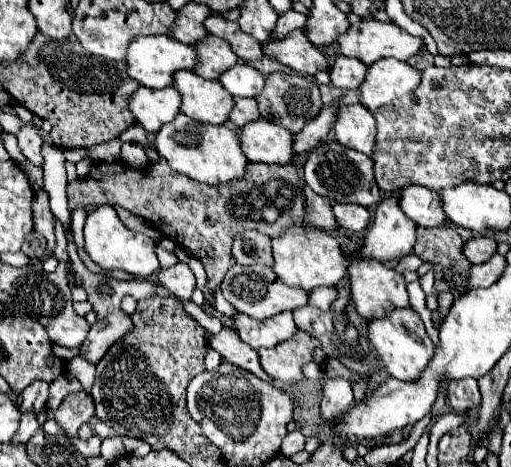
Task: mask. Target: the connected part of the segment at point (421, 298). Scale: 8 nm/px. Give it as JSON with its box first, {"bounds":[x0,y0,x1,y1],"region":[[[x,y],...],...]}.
{"bounds":[408,282,438,342],"region":[[[410,282],[410,284],[408,284],[408,298],[410,298],[410,306],[412,306],[412,308],[420,314],[420,318],[424,320],[426,330],[428,330],[428,336],[436,342],[438,330],[432,326],[432,316],[428,314],[428,308],[426,308],[426,294],[424,294],[424,290],[420,288],[420,282]]]}

